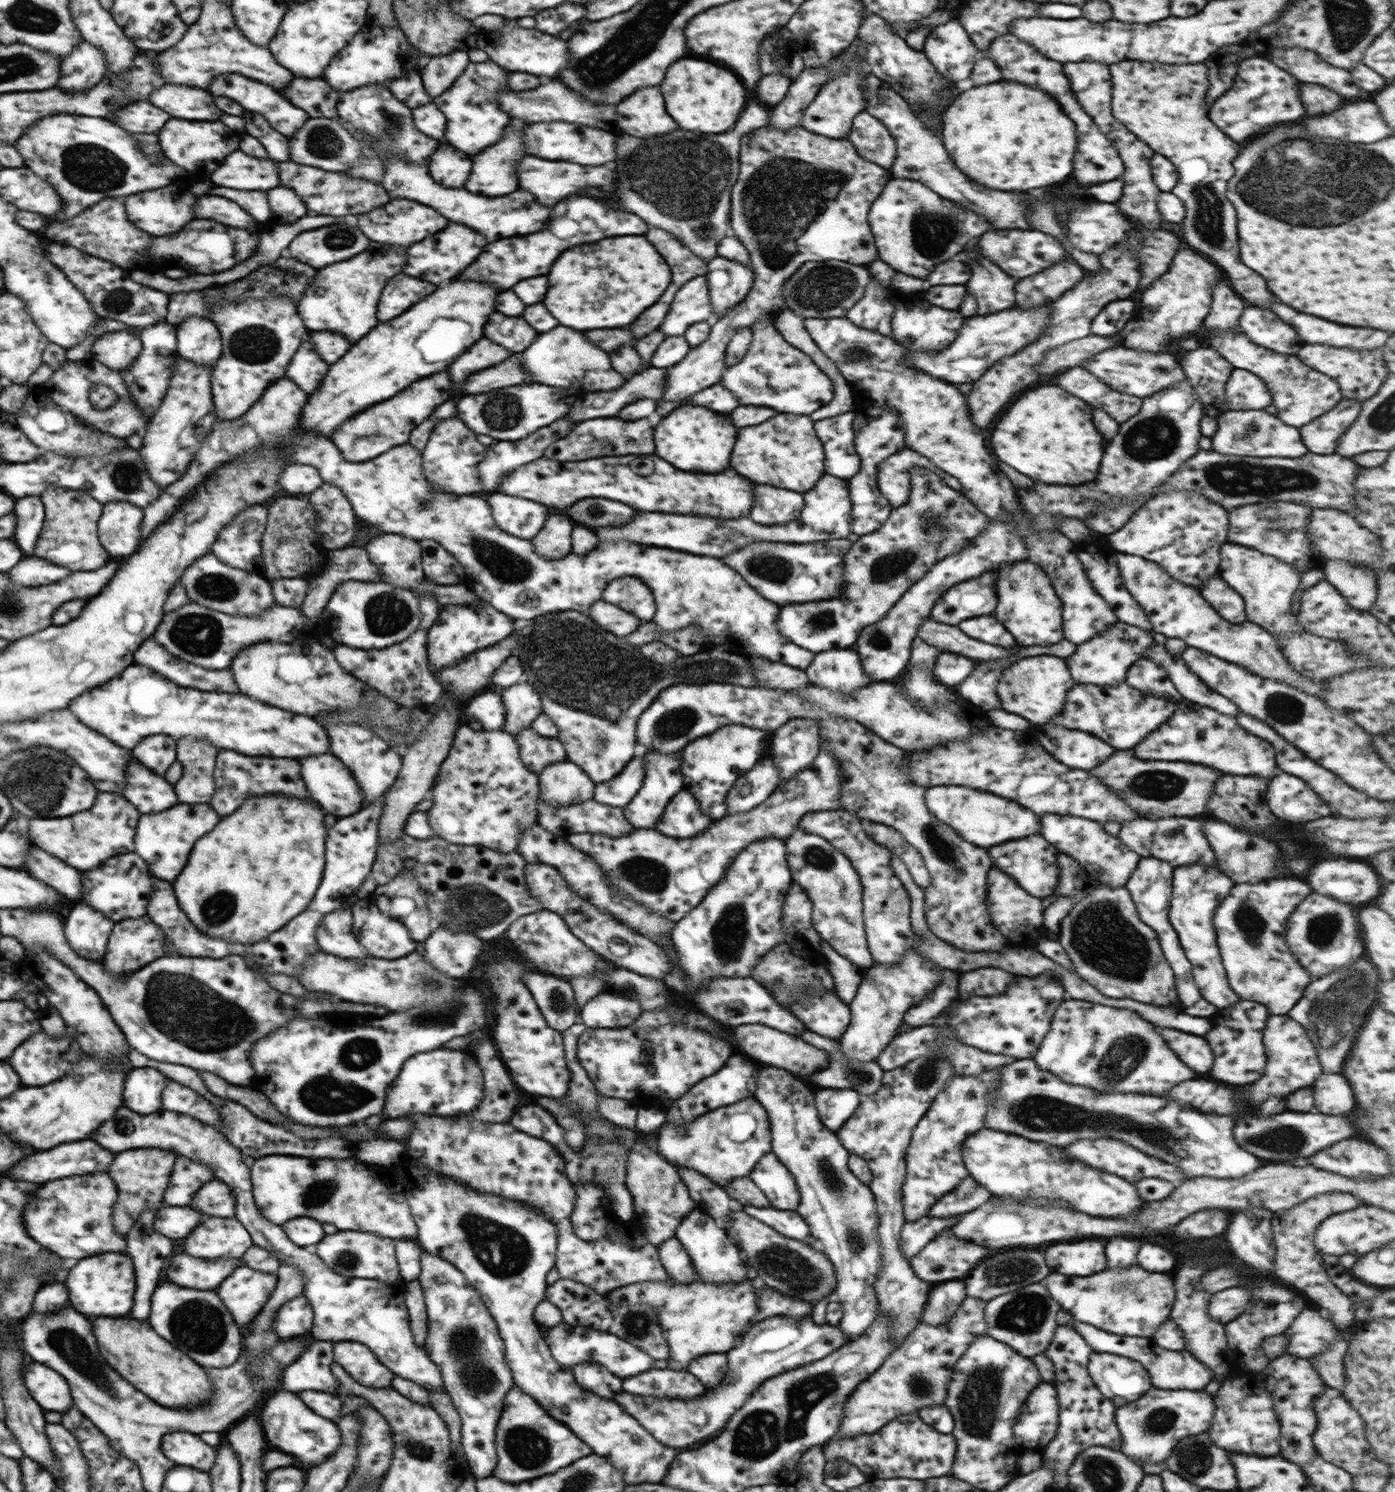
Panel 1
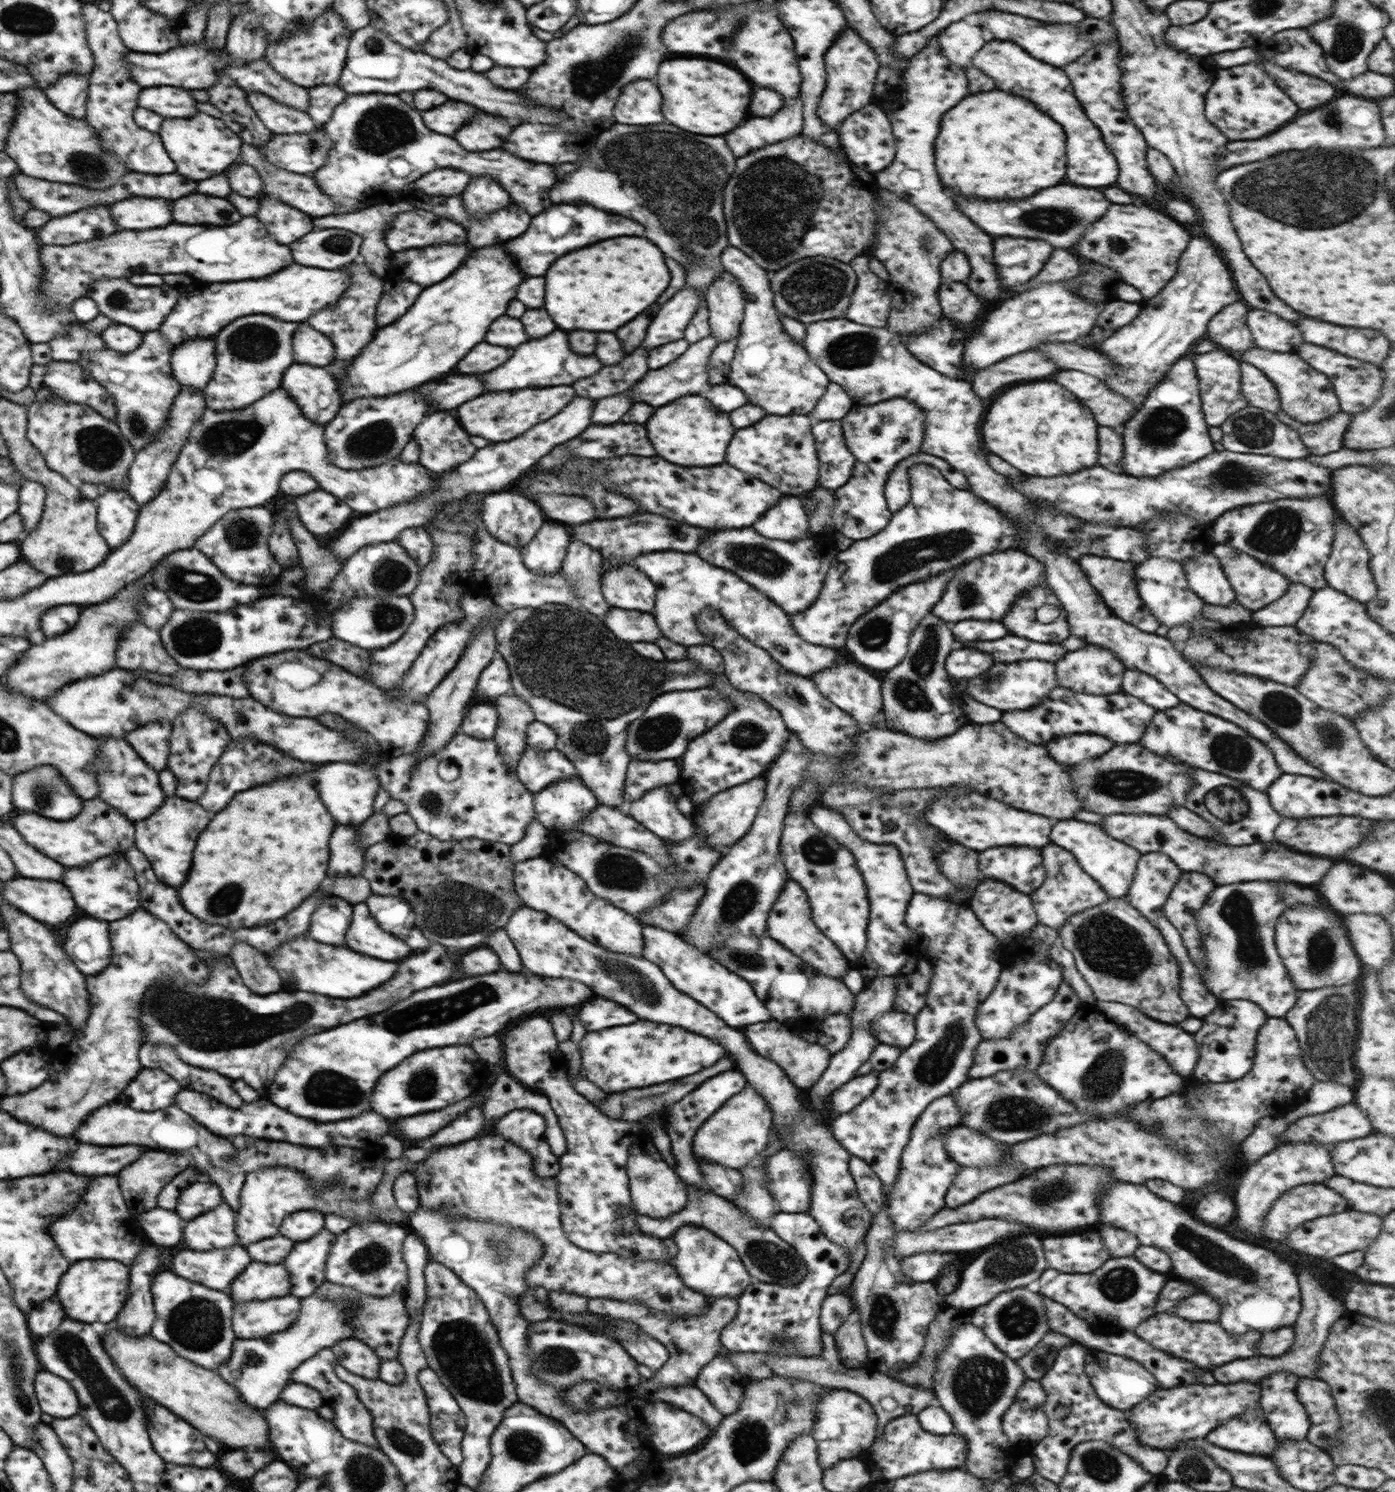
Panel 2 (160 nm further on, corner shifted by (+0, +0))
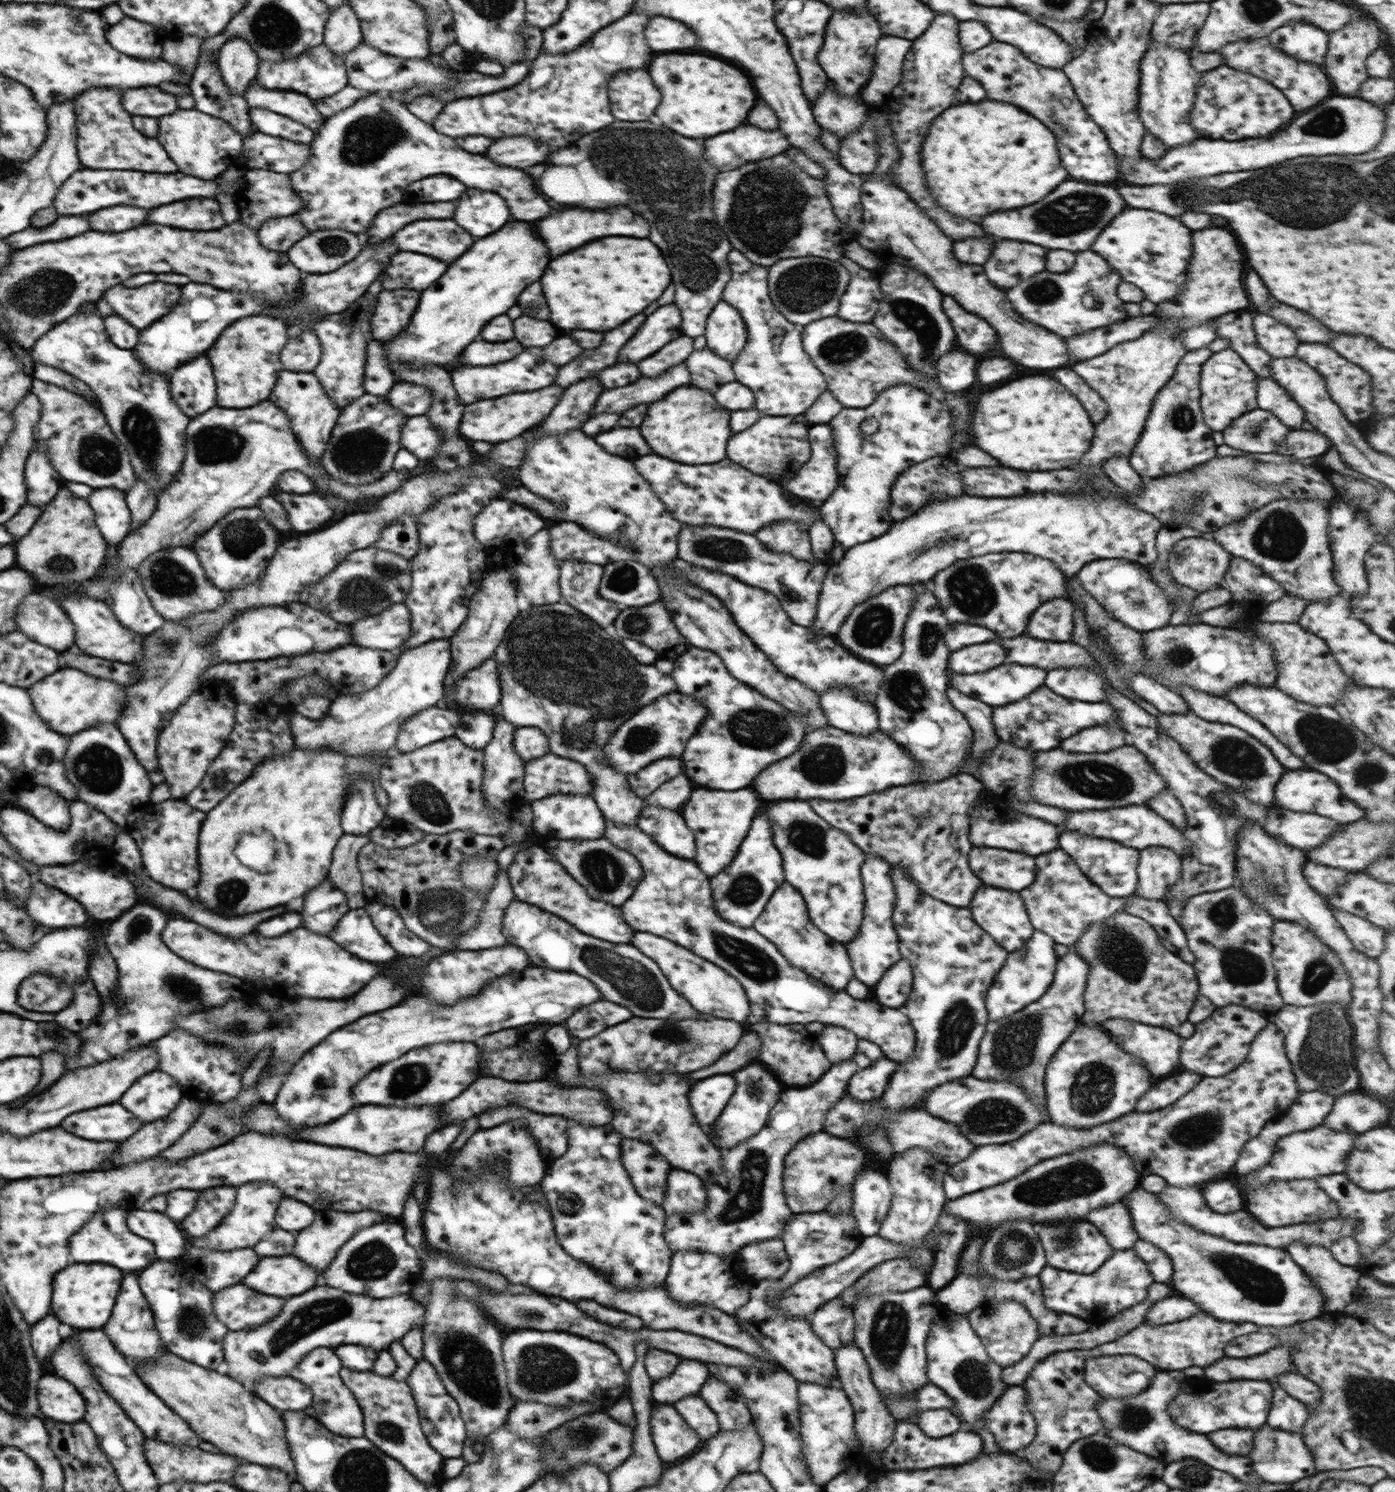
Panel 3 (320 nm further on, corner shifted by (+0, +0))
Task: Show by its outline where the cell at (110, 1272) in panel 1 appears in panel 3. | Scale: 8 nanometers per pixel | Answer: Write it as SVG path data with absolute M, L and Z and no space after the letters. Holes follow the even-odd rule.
M72 1264L72 1268L64 1268L64 1272L56 1276L56 1308L52 1308L52 1314L72 1328L101 1329L114 1308L122 1276L116 1266L108 1264Z

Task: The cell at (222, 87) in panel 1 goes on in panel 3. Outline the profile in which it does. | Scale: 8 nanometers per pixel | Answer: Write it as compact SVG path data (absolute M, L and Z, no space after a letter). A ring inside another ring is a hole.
M251 108L249 117L256 128L256 132L268 134L310 145L315 137L315 131L287 116L270 112L265 108Z

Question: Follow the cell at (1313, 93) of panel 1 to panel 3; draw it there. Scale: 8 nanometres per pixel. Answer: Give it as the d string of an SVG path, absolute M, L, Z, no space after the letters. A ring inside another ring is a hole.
M1268 38L1240 40L1240 42L1234 42L1234 44L1220 48L1218 54L1224 56L1223 61L1226 66L1240 72L1251 73L1252 76L1258 76L1279 88L1296 111L1304 110L1306 112L1306 108L1311 109L1334 92L1329 77L1320 70L1320 65L1296 60L1293 56L1288 56L1288 54L1272 48Z

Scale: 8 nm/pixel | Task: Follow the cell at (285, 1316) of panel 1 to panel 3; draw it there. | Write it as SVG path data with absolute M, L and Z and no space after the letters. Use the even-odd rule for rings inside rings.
M242 1282L213 1294L213 1311L229 1331L263 1325L273 1319L286 1303L284 1298L260 1294Z

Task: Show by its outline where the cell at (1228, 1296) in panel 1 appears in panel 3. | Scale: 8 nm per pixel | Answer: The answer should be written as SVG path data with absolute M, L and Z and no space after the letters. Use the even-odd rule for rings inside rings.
M1166 1298L1155 1302L1146 1313L1146 1324L1166 1324L1176 1322L1182 1318L1188 1318L1192 1314L1200 1312L1198 1306L1194 1306L1186 1298Z

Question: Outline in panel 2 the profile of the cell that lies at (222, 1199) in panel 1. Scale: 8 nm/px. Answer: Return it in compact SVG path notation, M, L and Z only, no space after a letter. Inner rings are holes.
M202 1182L192 1184L190 1188L186 1188L178 1196L176 1212L180 1212L180 1216L184 1218L184 1221L188 1222L188 1220L192 1220L192 1218L206 1214L208 1210L216 1208L222 1200L220 1188L216 1184L202 1184Z

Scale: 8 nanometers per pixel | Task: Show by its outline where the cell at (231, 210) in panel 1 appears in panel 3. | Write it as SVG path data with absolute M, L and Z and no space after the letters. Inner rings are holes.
M190 198L148 212L150 222L188 230L216 230L224 226L220 206L212 198Z

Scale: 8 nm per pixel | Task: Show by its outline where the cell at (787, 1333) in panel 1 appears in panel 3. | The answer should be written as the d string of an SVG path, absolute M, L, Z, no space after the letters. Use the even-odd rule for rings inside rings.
M655 1403L651 1414L652 1438L658 1450L658 1456L664 1462L672 1462L678 1458L687 1458L698 1450L703 1441L696 1432L689 1427L682 1416L674 1410L675 1406L669 1403Z

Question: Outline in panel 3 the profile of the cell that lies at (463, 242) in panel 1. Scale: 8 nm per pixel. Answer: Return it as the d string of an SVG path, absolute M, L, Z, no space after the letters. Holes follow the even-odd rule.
M398 252L392 256L390 266L386 266L386 272L390 274L390 284L382 284L384 288L414 288L424 290L432 286L448 266L440 260L434 260L424 254L416 252Z

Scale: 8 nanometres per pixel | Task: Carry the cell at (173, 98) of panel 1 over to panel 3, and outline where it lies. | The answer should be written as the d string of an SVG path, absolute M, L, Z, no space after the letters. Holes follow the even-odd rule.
M130 88L124 90L124 108L128 108L128 112L132 112L132 116L150 116L150 118L158 118L158 116L166 116L172 114L174 110L178 110L176 98L172 94L166 94L158 88Z

